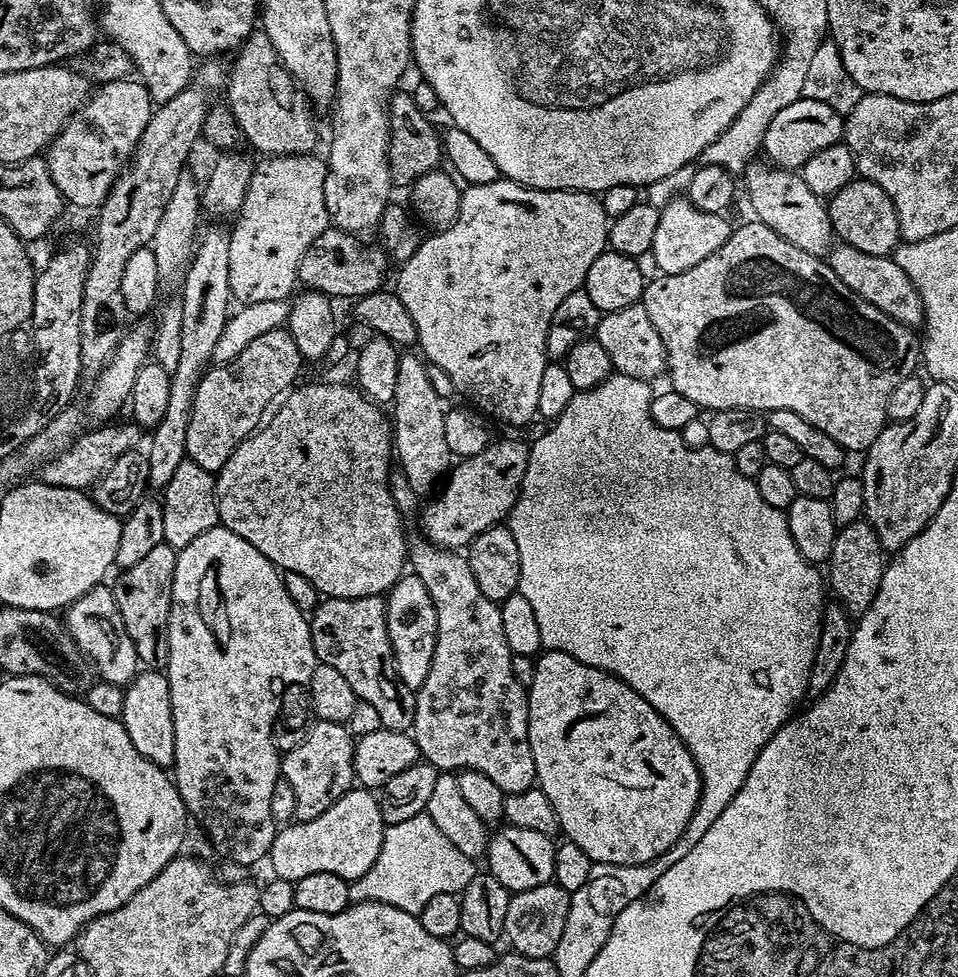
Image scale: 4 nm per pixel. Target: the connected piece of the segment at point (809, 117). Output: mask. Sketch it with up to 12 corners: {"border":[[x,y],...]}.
{"border":[[798,99],[764,132],[763,155],[799,170],[843,141],[843,115]]}

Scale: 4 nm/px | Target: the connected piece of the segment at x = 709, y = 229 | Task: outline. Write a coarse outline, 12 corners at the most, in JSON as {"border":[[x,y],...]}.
{"border":[[687,198],[663,205],[659,271],[682,274],[728,241],[730,225]]}

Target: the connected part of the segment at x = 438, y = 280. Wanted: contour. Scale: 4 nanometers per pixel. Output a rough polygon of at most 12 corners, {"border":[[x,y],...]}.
{"border":[[469,184],[394,291],[493,421],[538,416],[599,195]]}

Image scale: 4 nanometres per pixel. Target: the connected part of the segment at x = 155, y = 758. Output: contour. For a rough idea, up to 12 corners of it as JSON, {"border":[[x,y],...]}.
{"border":[[137,671],[118,719],[134,750],[174,762],[168,677]]}

